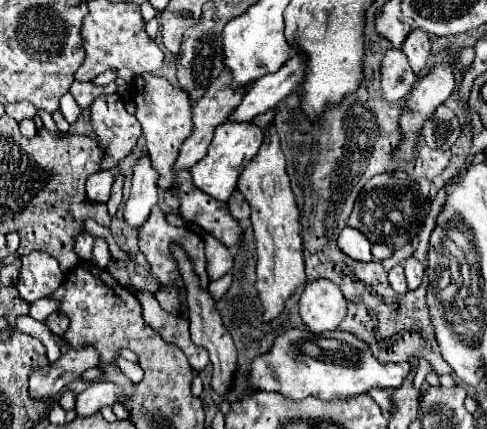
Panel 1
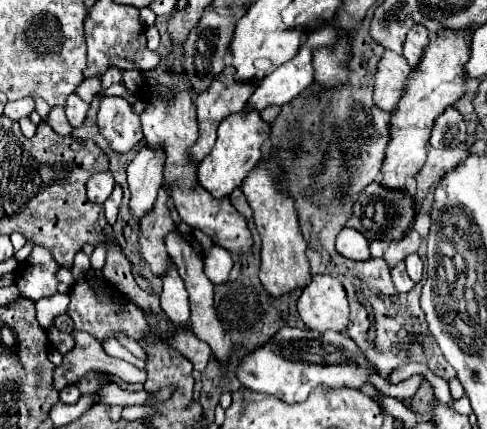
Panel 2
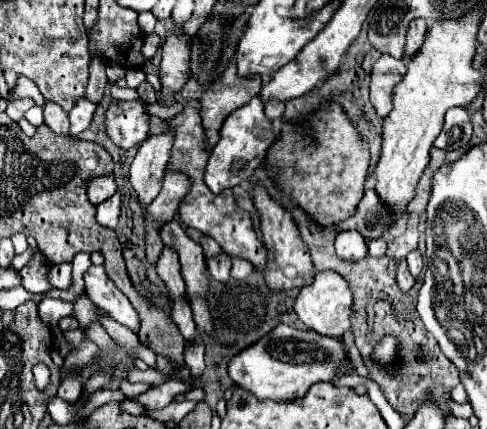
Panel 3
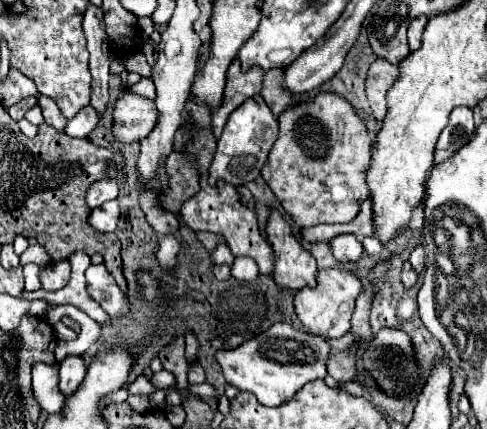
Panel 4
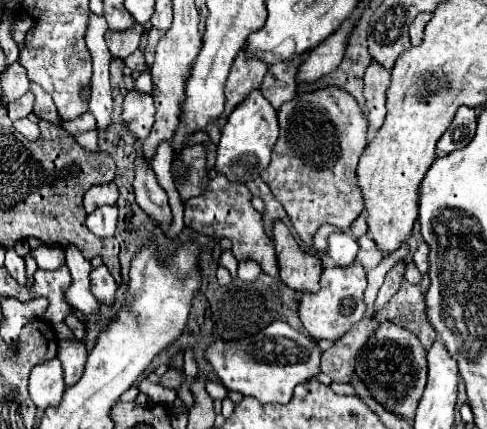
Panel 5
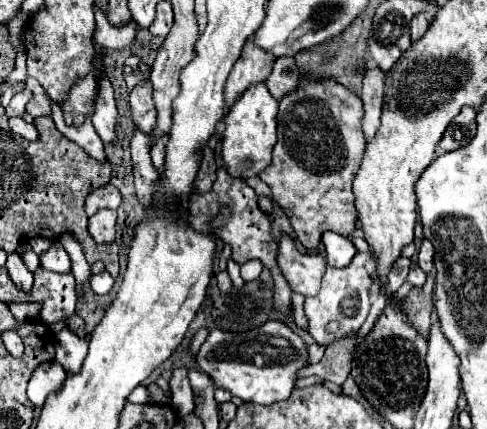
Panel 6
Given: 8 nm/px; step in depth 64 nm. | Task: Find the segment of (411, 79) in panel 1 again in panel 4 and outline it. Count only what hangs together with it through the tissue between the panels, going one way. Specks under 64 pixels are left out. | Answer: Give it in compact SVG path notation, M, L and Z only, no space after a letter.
M376 58L376 62L368 70L366 78L366 96L372 108L372 114L378 122L384 120L386 116L386 92L398 78L398 66L390 64L388 60Z

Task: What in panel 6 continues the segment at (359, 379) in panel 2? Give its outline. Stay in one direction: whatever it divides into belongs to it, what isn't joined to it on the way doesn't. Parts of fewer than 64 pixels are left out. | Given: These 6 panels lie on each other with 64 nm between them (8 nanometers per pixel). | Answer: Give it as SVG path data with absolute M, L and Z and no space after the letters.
M268 320L268 324L252 332L238 334L214 328L200 346L196 362L200 370L212 378L216 388L230 390L232 396L242 398L242 402L274 404L290 396L298 378L296 372L306 366L306 344L280 320Z

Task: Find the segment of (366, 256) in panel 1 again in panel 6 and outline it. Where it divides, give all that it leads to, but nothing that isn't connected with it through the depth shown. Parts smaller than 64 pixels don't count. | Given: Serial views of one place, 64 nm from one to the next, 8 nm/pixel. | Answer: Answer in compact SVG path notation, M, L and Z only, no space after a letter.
M324 232L322 234L322 244L326 248L326 262L334 268L348 266L352 256L356 254L356 248L350 242L350 238L344 238L336 232Z

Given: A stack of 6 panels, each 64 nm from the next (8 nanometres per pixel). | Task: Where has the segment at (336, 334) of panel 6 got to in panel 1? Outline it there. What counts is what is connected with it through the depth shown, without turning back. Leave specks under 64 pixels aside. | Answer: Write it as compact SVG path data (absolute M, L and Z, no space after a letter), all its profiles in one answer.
M312 280L300 296L300 318L312 332L336 330L346 316L346 300L330 280Z

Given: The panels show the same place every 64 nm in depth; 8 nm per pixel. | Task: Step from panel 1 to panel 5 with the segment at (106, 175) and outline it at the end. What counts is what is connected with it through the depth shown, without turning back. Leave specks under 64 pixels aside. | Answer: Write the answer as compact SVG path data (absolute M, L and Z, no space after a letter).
M114 182L104 184L104 186L92 186L84 196L84 208L88 214L106 204L116 206L116 202L118 202L118 188Z

